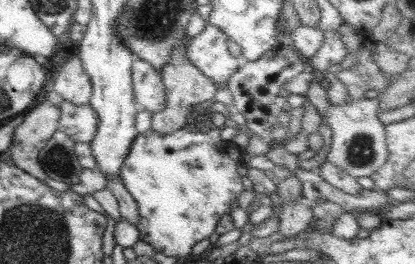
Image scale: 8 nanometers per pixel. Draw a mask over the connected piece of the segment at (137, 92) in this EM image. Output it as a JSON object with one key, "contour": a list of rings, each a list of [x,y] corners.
{"contour":[[[137,57],[133,61],[131,72],[134,99],[138,107],[151,113],[163,110],[166,96],[160,71]]]}

